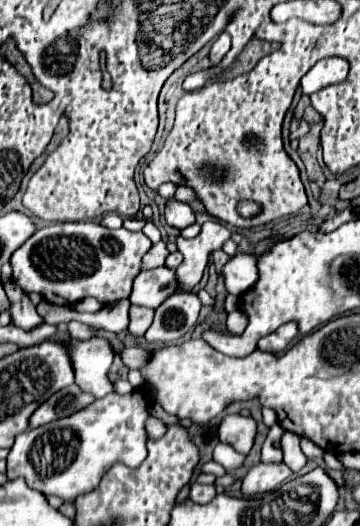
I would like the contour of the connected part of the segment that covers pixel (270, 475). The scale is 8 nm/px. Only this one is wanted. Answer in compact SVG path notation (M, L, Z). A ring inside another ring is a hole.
M272 462L272 464L256 464L250 468L250 472L242 480L242 496L254 496L264 494L280 486L288 476L292 476L292 470L284 462Z

